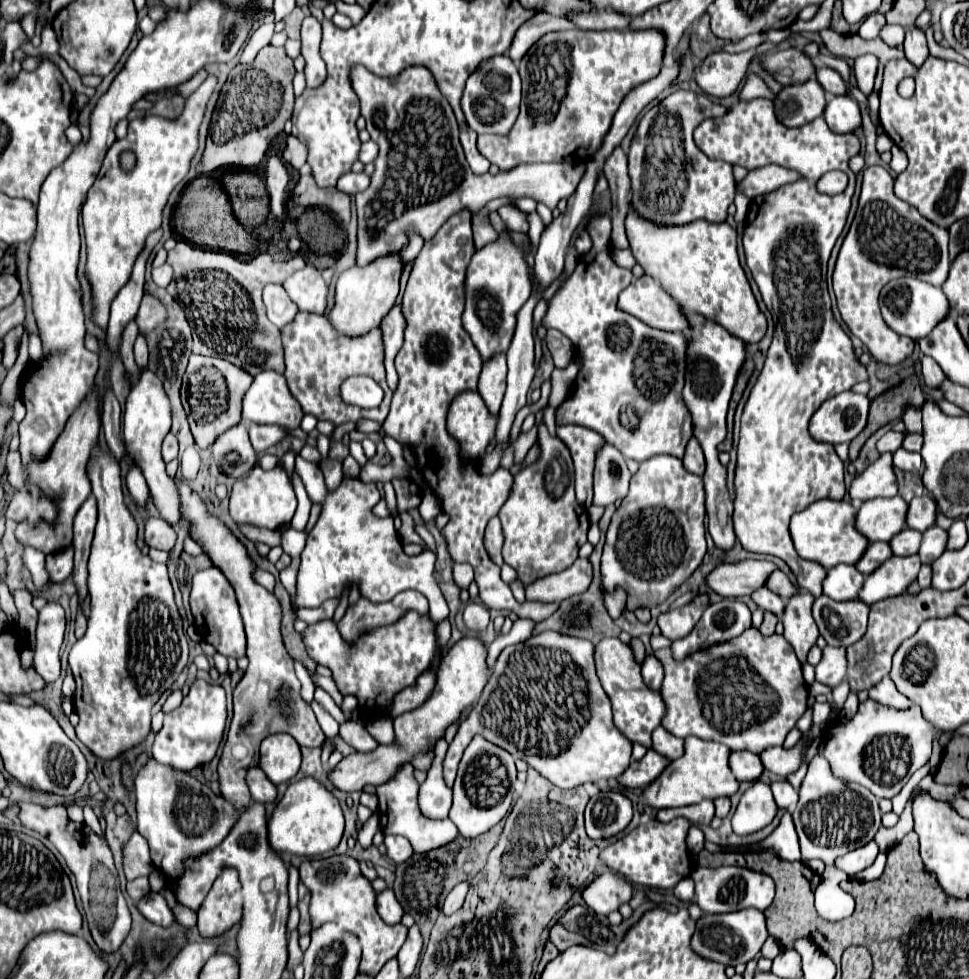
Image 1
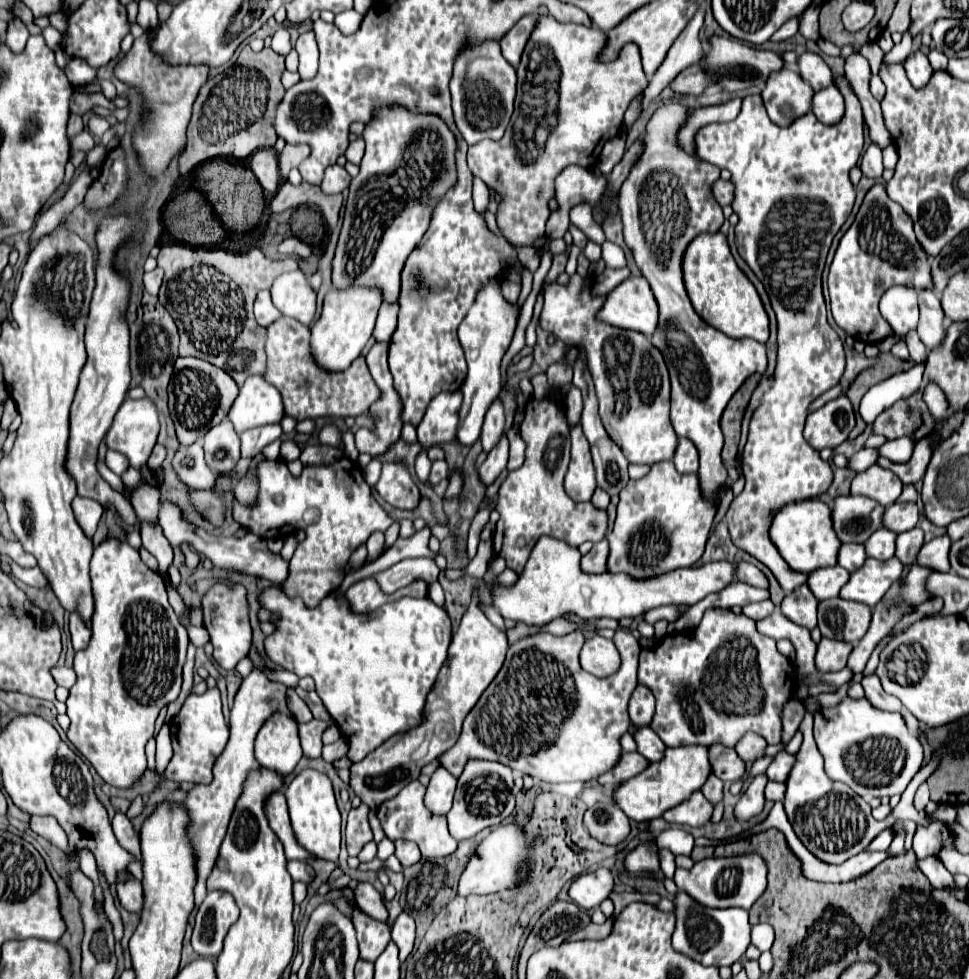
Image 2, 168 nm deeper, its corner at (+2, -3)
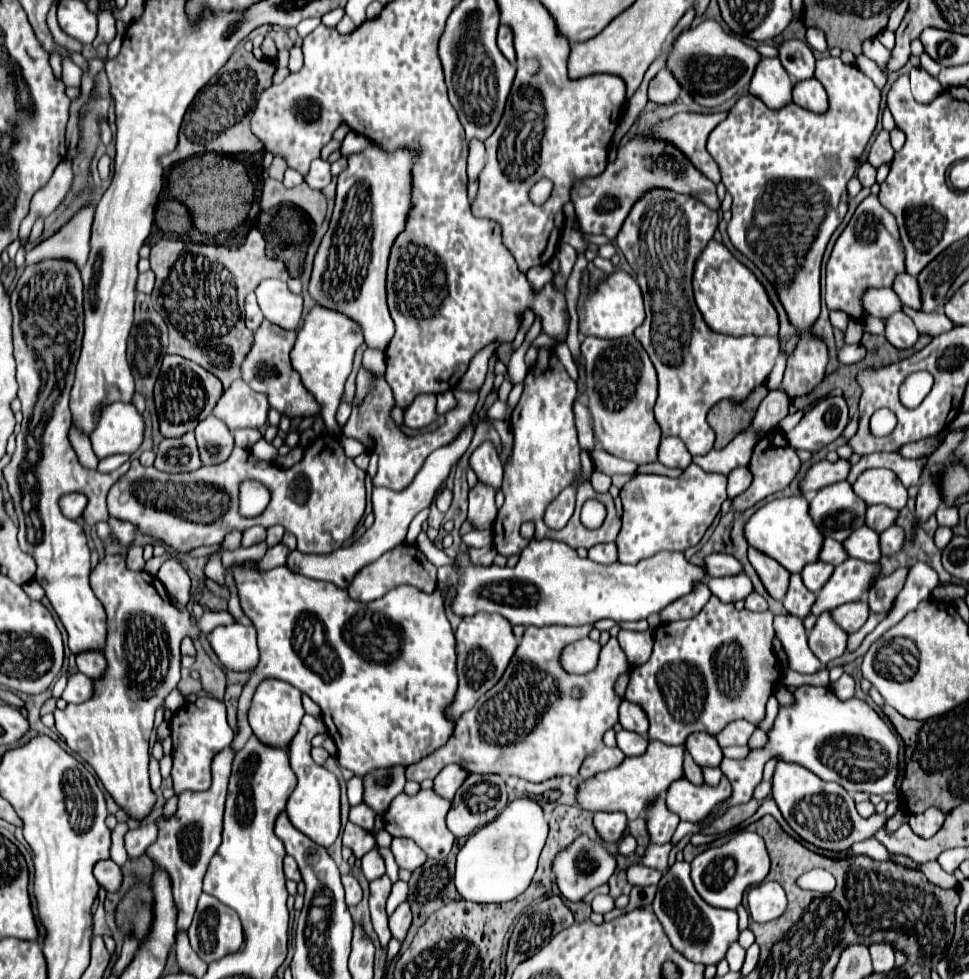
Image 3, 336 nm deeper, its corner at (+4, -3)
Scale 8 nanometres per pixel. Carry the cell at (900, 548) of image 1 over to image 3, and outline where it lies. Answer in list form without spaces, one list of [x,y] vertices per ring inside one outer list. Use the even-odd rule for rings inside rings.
[[[861,527],[855,529],[855,533],[843,543],[847,555],[861,559],[861,561],[869,561],[869,563],[877,563],[881,559],[881,545],[879,545],[879,533],[875,533],[869,527]]]

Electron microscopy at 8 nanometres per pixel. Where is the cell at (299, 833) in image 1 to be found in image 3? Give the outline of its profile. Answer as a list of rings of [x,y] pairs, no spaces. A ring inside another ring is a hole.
[[[305,715],[301,719],[299,733],[291,741],[291,769],[297,775],[297,787],[287,801],[287,817],[289,817],[289,821],[293,823],[295,829],[305,833],[317,845],[331,847],[335,843],[337,835],[339,835],[339,829],[341,829],[341,821],[339,821],[339,781],[331,771],[313,763],[313,759],[309,755],[311,739],[317,733],[325,733],[323,721],[311,717],[311,715]]]

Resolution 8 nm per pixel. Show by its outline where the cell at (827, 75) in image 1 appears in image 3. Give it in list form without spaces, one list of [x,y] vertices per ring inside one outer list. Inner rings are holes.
[[[791,39],[779,47],[779,59],[793,81],[807,81],[815,77],[815,57],[807,43]]]

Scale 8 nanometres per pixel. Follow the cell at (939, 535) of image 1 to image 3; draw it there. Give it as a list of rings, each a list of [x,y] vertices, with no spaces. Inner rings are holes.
[[[899,525],[889,527],[885,533],[881,533],[881,551],[885,557],[897,555],[905,545],[905,531]]]

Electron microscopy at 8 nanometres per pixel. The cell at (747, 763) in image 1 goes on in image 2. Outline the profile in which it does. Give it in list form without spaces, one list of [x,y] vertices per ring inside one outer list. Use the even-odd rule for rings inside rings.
[[[709,745],[709,763],[711,771],[725,783],[733,783],[745,773],[745,765],[739,755],[725,745]]]

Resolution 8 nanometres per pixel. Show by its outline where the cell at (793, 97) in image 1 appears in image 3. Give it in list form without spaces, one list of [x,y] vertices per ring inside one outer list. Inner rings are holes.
[[[763,57],[749,85],[749,93],[759,97],[769,109],[783,109],[793,103],[793,85],[779,59]]]

